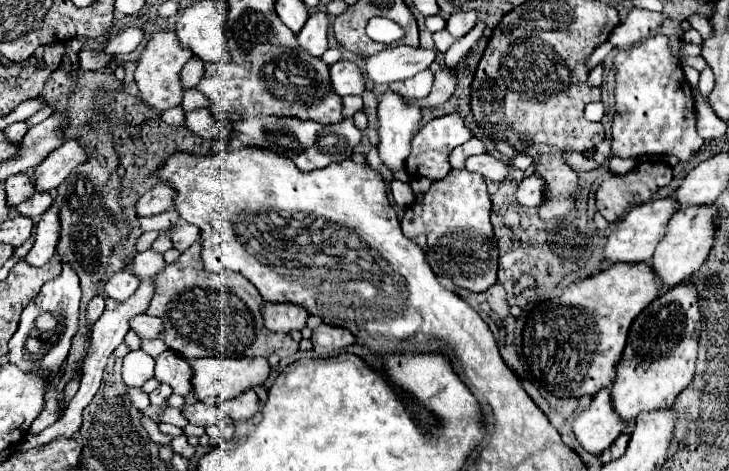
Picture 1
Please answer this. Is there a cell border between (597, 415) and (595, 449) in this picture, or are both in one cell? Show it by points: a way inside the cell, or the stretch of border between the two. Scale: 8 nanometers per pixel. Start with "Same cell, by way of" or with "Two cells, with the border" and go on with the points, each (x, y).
Same cell, by way of (590, 429)

